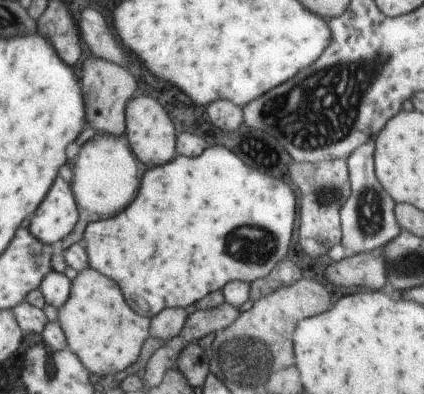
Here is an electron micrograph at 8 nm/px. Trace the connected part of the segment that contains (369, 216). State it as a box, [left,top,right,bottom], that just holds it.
[340,140,400,255]

